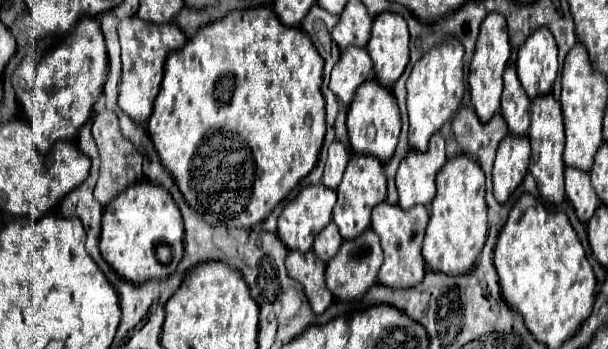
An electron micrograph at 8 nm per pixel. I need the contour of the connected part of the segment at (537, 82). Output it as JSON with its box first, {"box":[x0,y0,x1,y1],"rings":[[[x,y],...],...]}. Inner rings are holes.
{"box":[517,29,559,99],"rings":[[[537,29],[525,45],[519,49],[517,75],[525,93],[535,99],[537,95],[549,93],[559,71],[557,43],[549,29]]]}

